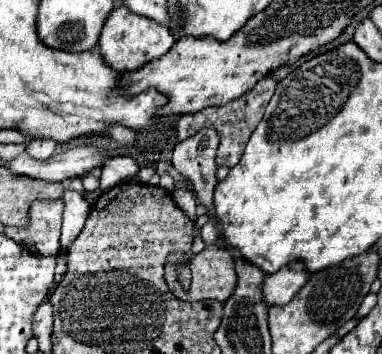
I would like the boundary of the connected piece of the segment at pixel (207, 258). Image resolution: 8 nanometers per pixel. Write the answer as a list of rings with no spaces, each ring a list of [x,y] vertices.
[[[209,245],[205,247],[201,253],[197,253],[193,259],[187,261],[189,269],[191,269],[191,283],[189,289],[183,289],[181,281],[177,279],[177,269],[173,267],[173,263],[167,263],[167,271],[165,271],[165,281],[169,285],[169,289],[183,301],[201,301],[201,299],[217,299],[217,301],[227,301],[229,295],[233,293],[235,285],[237,285],[237,273],[235,273],[235,263],[233,257],[229,255],[227,249],[221,249],[217,245]]]

